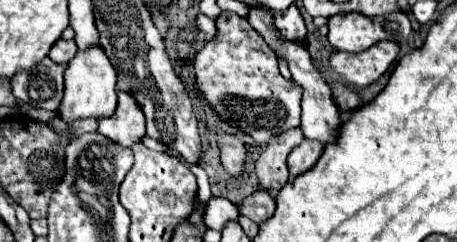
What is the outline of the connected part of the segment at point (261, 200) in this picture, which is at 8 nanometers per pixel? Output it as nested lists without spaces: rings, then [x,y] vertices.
[[[264,189],[254,191],[250,197],[244,199],[244,203],[240,205],[240,213],[246,215],[248,219],[252,219],[254,223],[262,223],[268,221],[274,215],[276,203],[274,197],[270,193],[266,193]]]

